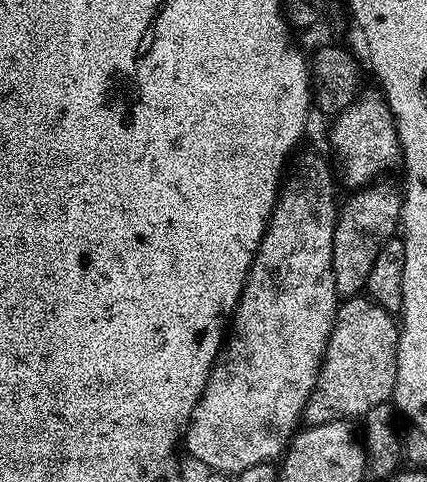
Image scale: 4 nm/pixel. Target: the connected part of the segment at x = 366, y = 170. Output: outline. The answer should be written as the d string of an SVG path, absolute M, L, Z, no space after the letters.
M366 90L357 96L357 100L332 120L333 128L329 139L333 142L333 151L341 162L341 171L345 174L345 183L349 189L360 189L380 180L384 171L402 162L401 142L397 136L397 123L389 108L389 102L380 90Z

